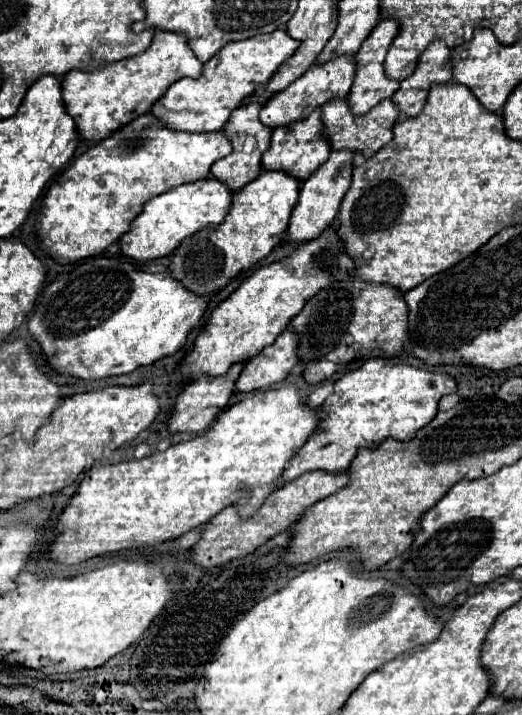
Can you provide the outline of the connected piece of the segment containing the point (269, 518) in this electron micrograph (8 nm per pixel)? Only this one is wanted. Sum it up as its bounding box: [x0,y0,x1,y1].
[191,471,349,571]

